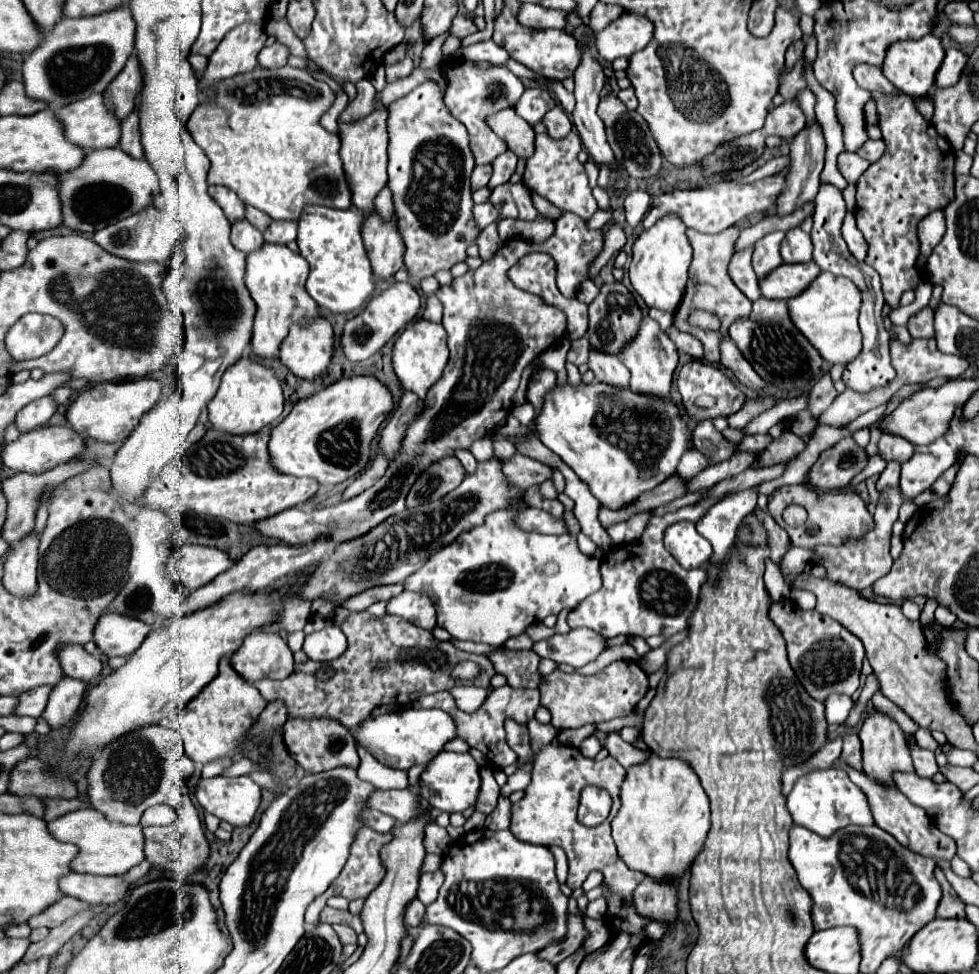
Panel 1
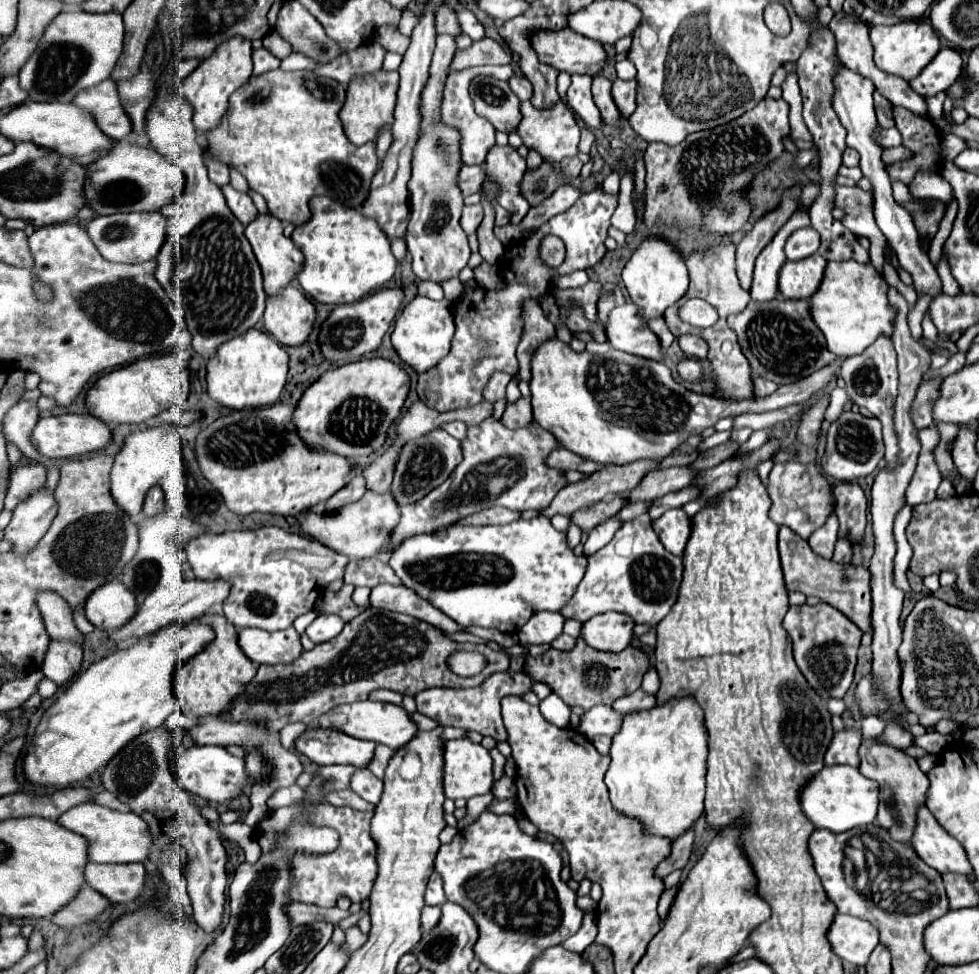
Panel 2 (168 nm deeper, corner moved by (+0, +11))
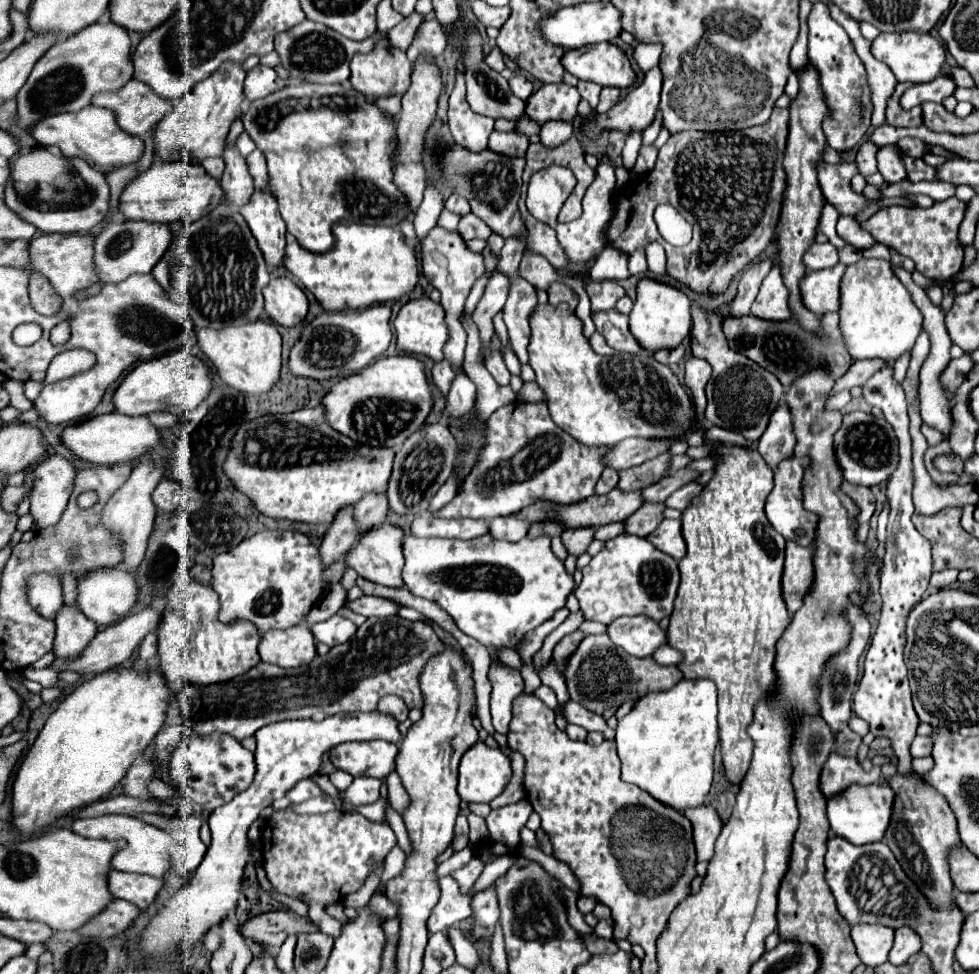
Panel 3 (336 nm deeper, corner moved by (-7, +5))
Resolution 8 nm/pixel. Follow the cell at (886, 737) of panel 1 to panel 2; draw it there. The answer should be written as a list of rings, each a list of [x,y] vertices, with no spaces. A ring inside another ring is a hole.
[[[873,738],[863,740],[859,748],[859,756],[861,756],[861,766],[859,766],[861,774],[879,782],[879,790],[881,790],[881,802],[879,802],[879,814],[877,814],[879,826],[885,828],[895,842],[905,842],[905,846],[913,848],[911,836],[915,830],[917,810],[925,806],[925,798],[929,790],[927,776],[921,772],[915,758],[907,756],[903,750],[897,750],[893,746],[877,744],[873,742]]]

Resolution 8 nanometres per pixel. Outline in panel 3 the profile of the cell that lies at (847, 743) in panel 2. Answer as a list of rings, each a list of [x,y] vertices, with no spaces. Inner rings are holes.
[[[832,752],[820,776],[820,790],[828,798],[848,788],[848,784],[874,784],[878,780],[882,780],[882,772],[878,766],[864,770],[856,756],[840,756],[838,752]]]

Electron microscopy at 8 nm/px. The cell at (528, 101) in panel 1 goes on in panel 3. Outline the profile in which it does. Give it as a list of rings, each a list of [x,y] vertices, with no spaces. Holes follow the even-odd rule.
[[[512,76],[512,78],[510,78],[510,88],[512,88],[512,92],[514,92],[520,100],[528,100],[528,96],[534,92],[532,82],[526,80],[524,76]]]

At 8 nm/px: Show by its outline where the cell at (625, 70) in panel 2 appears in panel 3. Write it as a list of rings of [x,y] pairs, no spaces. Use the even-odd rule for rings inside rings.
[[[640,44],[634,50],[634,60],[642,72],[648,72],[650,68],[658,66],[662,46],[660,44]]]

